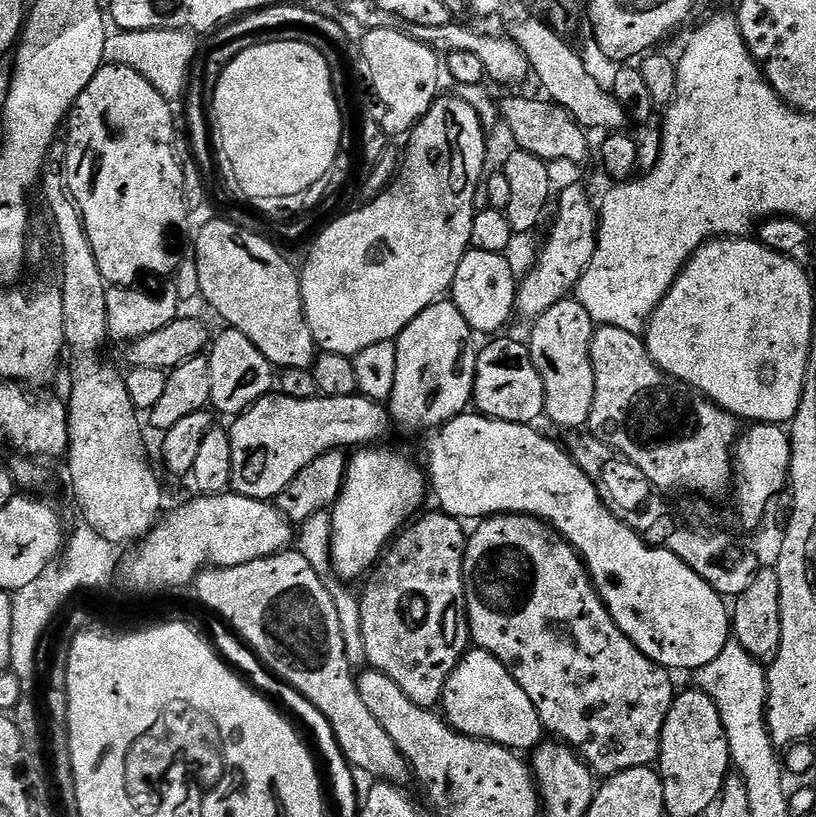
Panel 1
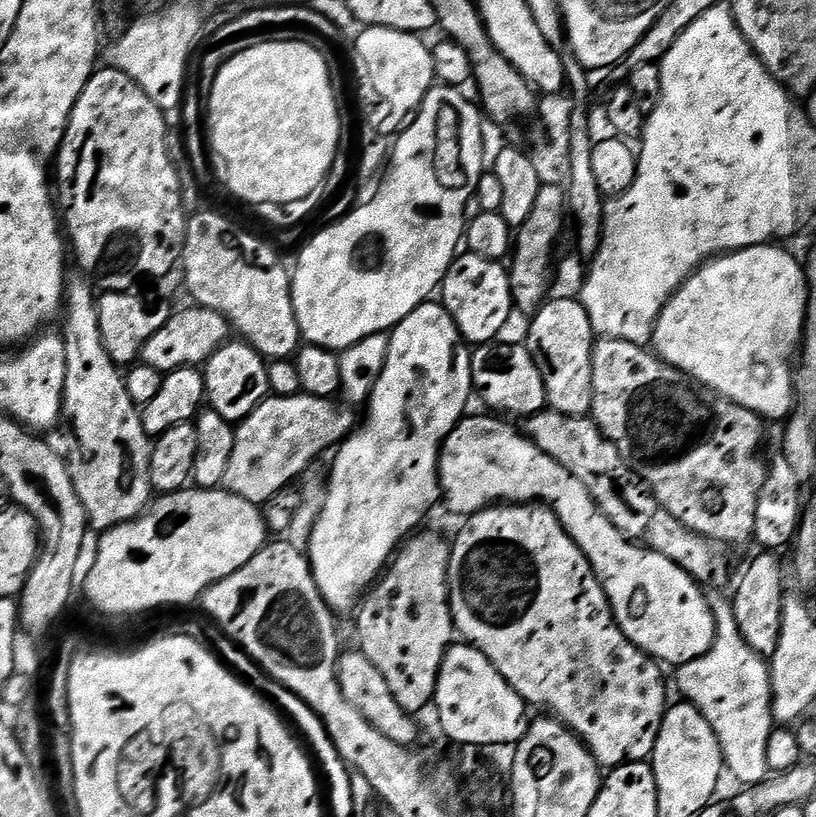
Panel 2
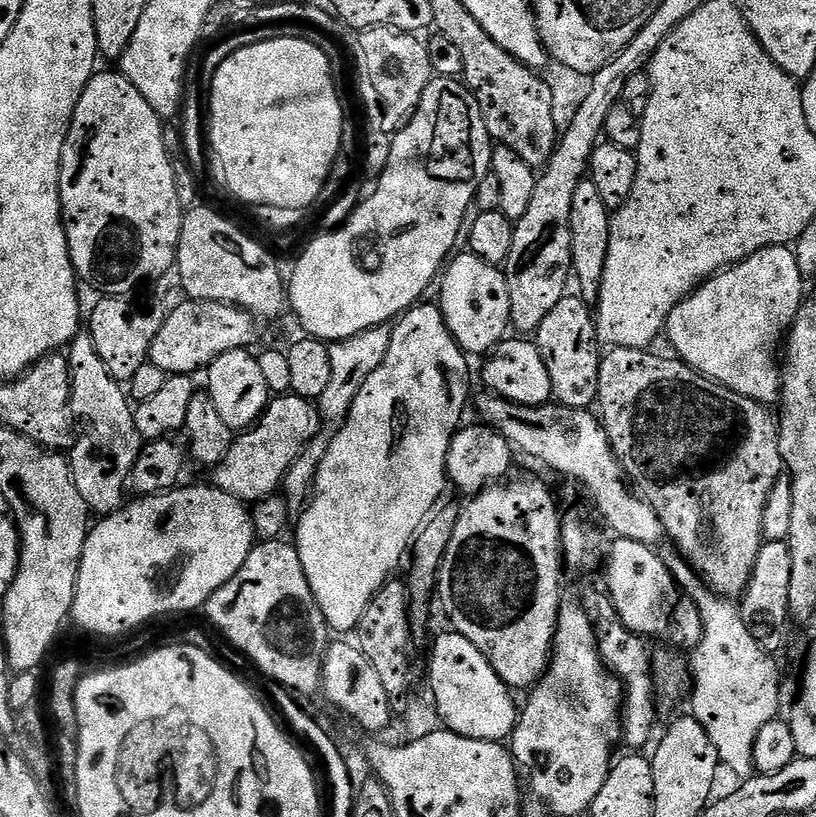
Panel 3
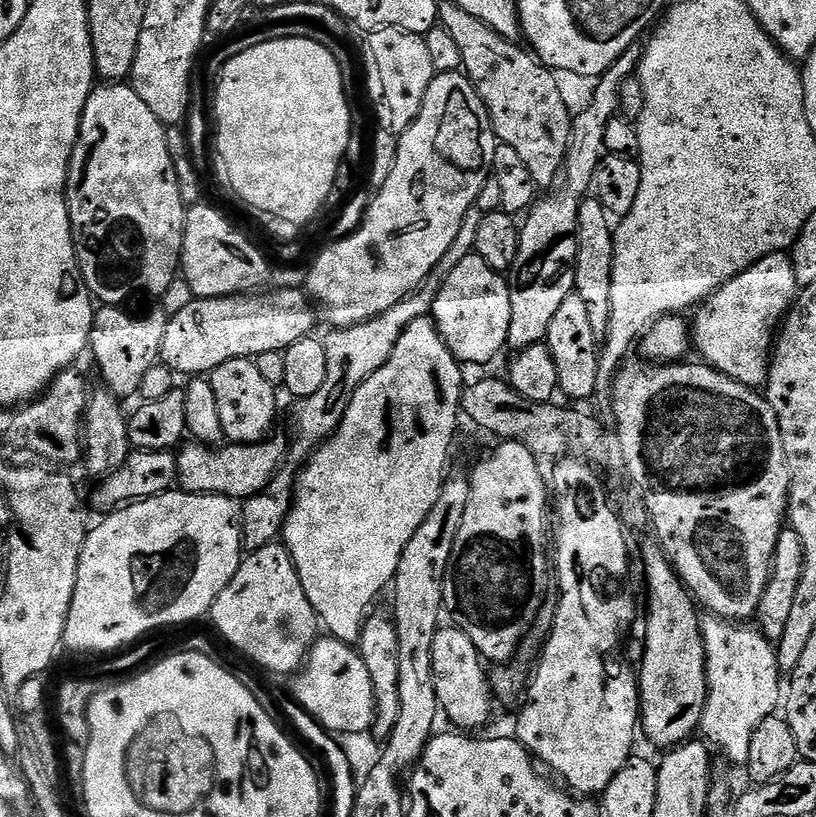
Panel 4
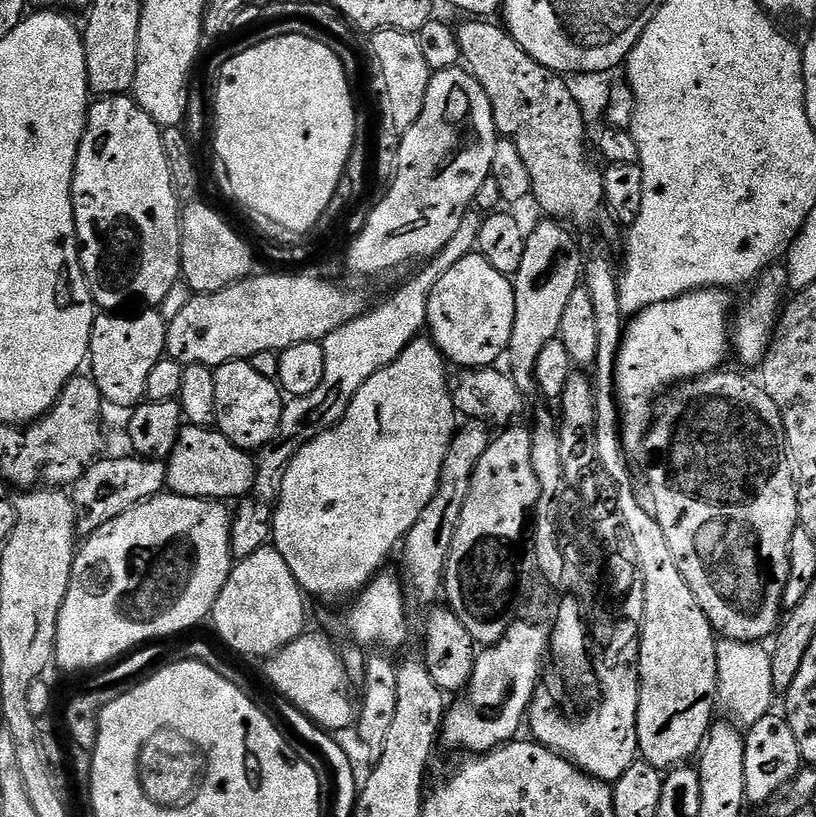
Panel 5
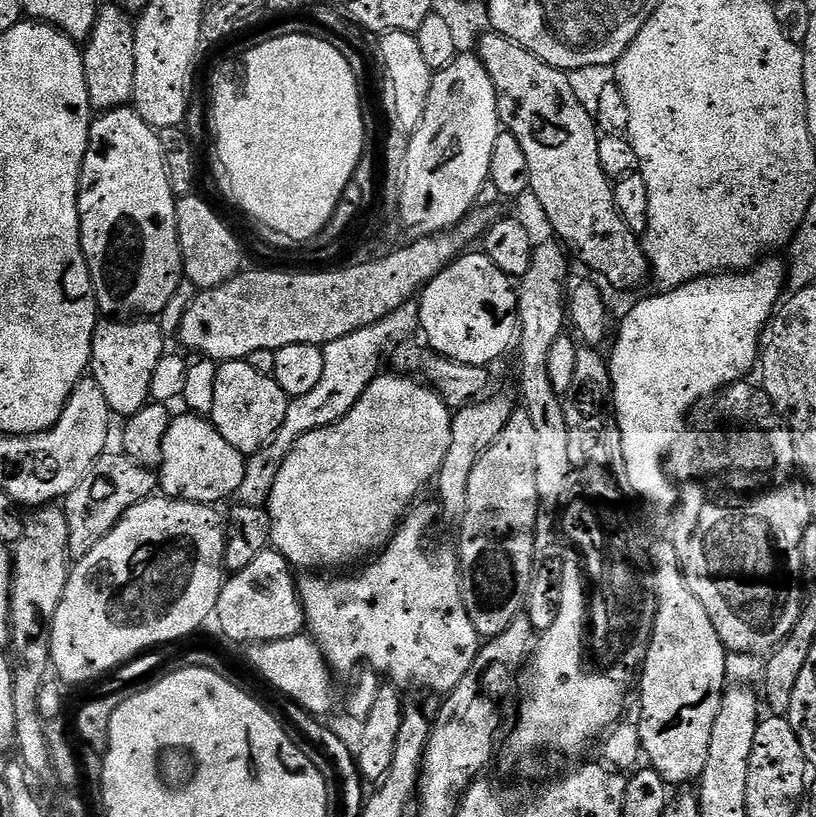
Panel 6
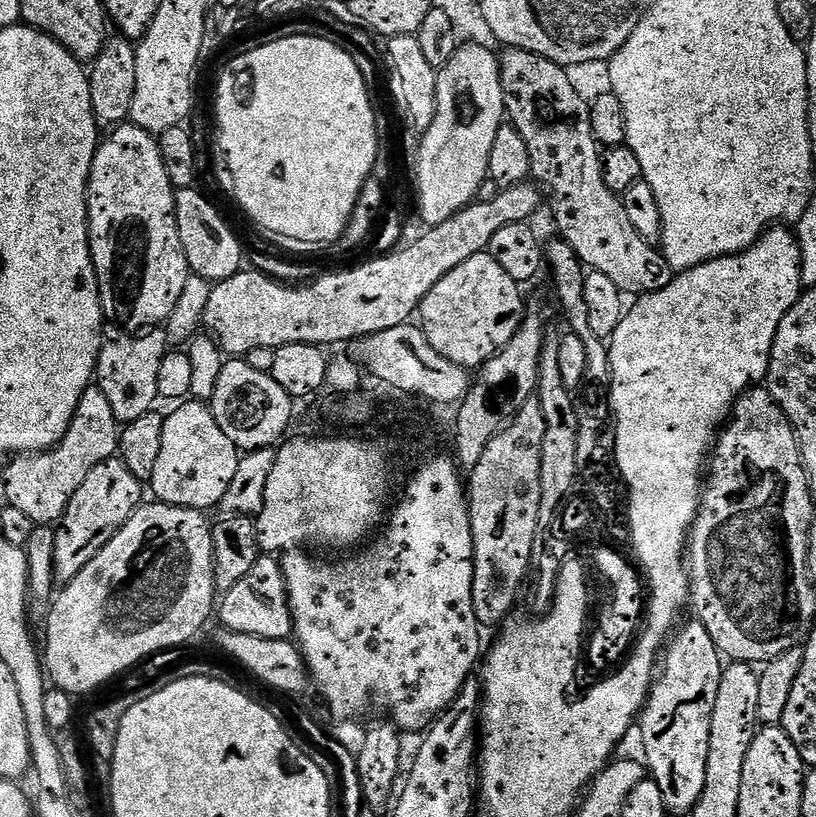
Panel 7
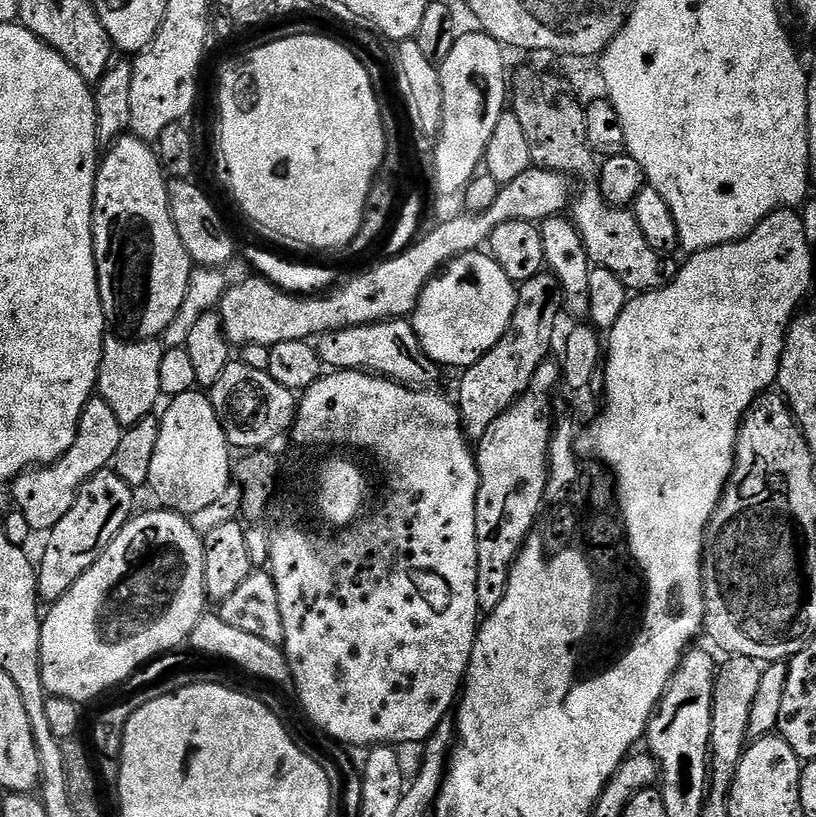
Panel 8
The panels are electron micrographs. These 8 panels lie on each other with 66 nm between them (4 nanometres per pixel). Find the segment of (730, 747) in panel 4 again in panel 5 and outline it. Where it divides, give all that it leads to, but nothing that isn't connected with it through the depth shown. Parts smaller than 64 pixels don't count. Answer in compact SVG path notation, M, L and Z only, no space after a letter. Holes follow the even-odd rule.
M721 639L716 646L718 654L718 676L719 690L717 692L718 702L726 710L727 716L734 724L742 728L751 727L754 722L758 722L762 717L771 713L772 702L776 699L773 690L773 678L771 677L771 653L759 643L742 643L737 640Z

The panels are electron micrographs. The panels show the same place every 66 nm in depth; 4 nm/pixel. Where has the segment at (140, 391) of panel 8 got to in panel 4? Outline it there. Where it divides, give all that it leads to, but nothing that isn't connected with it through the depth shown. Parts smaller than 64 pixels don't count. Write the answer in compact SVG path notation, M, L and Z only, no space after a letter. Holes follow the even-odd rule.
M120 306L101 307L92 318L90 341L90 356L92 352L96 368L104 379L103 387L117 398L135 397L139 393L146 370L150 370L150 366L154 366L160 359L162 334L166 334L169 318L160 306L141 316L124 310Z

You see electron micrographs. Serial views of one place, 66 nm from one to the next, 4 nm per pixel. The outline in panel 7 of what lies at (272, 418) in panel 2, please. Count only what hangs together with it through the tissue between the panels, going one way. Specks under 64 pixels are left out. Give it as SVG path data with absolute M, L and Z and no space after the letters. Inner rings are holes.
M189 399L187 402L177 403L173 408L176 409L172 413L169 411L164 418L162 442L150 477L150 492L156 495L153 497L159 503L169 504L175 508L215 509L220 503L222 494L230 490L230 482L234 482L234 474L240 468L241 453L232 445L230 438L222 434L222 426L218 426L207 403Z

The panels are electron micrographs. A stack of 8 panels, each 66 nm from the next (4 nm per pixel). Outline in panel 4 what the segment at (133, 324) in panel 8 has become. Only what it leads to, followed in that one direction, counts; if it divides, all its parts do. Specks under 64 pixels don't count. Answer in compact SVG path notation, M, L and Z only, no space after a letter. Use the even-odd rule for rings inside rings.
M104 82L93 87L82 110L82 122L68 167L66 198L80 273L88 291L101 305L123 305L123 300L135 292L161 294L181 271L186 207L178 192L165 129L154 110L138 98L128 82Z

